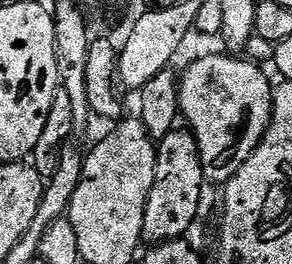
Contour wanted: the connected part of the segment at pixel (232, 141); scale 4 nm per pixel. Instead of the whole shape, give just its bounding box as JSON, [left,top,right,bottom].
[179,53,273,185]

